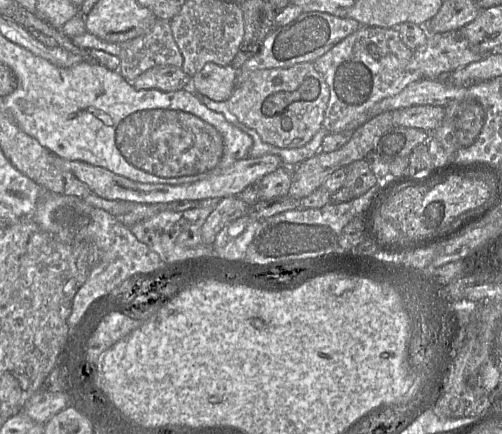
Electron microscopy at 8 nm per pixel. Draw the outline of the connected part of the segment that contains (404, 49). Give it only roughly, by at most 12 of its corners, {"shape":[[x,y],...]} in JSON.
{"shape":[[362,26],[315,60],[322,128],[352,133],[423,79],[396,28]]}

